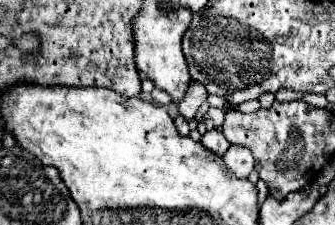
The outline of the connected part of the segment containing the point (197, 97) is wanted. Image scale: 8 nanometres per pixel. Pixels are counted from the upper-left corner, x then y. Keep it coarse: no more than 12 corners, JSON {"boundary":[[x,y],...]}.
{"boundary":[[190,81],[178,111],[186,121],[194,119],[208,93],[202,83]]}

